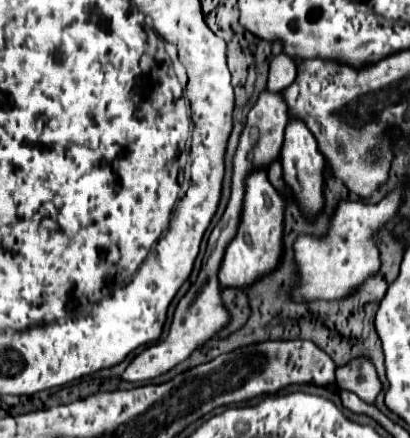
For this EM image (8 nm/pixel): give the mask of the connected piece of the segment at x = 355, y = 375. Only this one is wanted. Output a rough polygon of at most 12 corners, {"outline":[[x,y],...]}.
{"outline":[[365,357],[335,375],[367,403],[381,391],[375,367]]}

